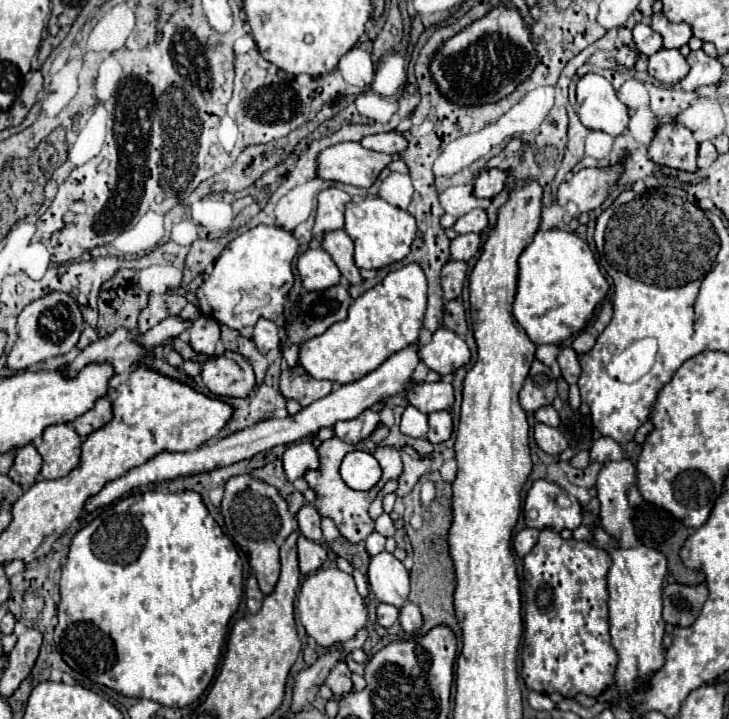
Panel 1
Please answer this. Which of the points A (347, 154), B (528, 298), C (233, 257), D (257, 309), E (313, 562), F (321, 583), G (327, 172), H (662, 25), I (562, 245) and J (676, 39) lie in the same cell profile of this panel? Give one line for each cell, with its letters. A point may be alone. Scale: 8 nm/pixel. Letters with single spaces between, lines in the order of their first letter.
A G
B I
C D
E
F
H J

